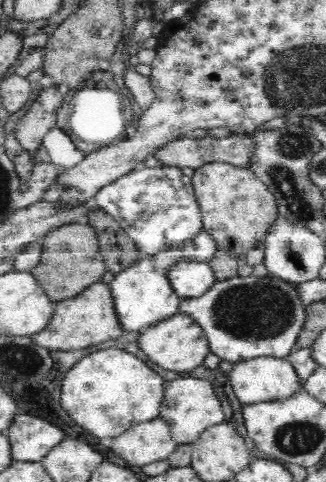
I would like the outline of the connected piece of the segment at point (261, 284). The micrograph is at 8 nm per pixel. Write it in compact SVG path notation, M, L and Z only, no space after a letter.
M266 274L263 277L250 275L247 277L231 277L217 281L202 296L182 299L179 313L186 313L203 329L209 348L214 355L232 364L242 360L254 360L257 357L286 358L294 350L300 330L306 323L307 306L299 296L296 283L284 281L279 277Z

